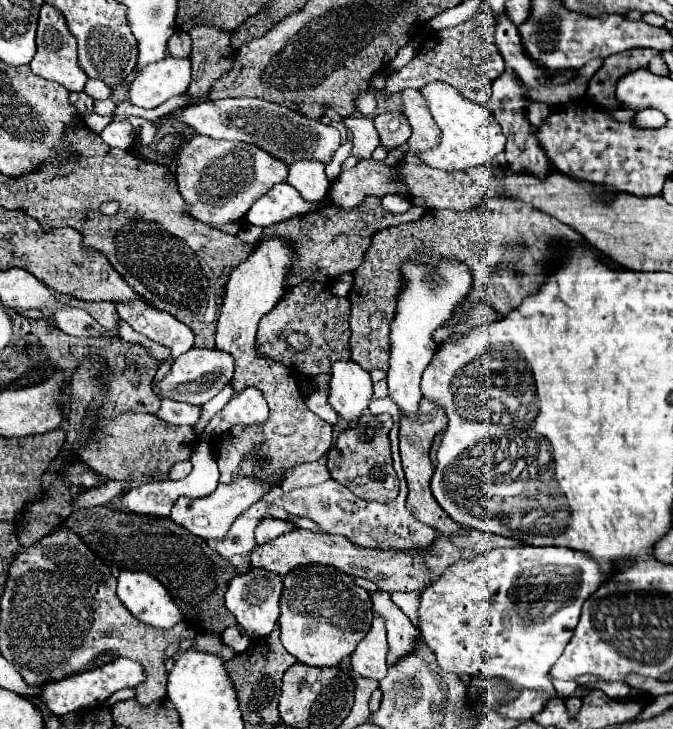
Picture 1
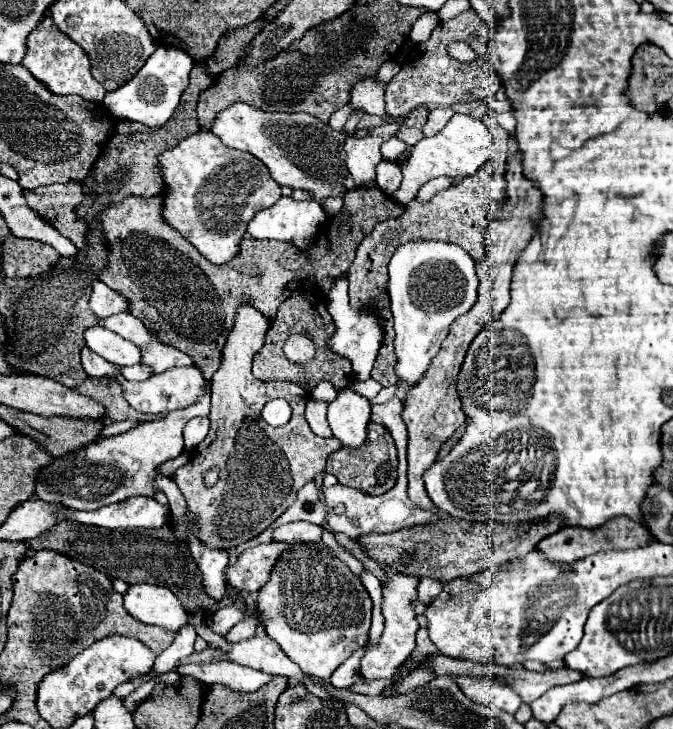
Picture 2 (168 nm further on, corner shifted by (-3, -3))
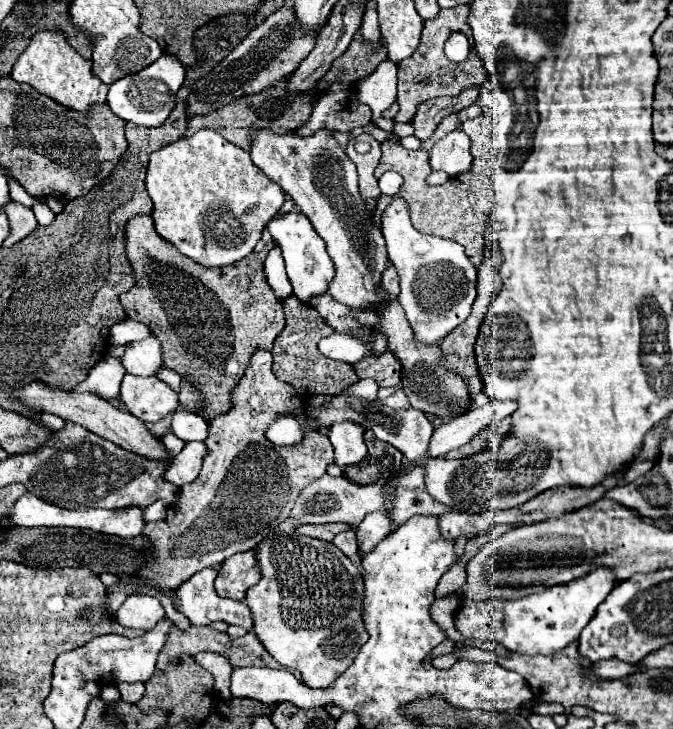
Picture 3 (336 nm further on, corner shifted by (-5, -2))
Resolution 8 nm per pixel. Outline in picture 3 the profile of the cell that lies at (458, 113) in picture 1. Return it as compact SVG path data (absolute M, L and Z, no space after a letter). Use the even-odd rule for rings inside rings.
M455 129L439 139L429 151L429 165L433 171L445 171L449 177L467 173L471 169L471 141L465 131Z

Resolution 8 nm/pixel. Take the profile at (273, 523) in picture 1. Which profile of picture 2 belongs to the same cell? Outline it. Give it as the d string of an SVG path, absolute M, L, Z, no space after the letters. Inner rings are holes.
M289 522L285 526L275 528L273 532L273 540L275 542L287 542L287 544L295 544L295 542L321 542L321 534L323 528L311 522Z

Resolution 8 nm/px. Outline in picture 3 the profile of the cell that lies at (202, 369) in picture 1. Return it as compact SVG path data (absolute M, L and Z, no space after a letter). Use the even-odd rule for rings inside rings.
M125 375L121 383L121 401L141 421L159 421L179 405L179 393L157 377Z

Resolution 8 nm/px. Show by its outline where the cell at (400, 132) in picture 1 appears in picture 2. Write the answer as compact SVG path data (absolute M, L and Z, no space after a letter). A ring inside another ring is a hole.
M415 108L407 118L403 118L397 138L403 140L407 146L415 146L423 138L423 124L427 122L427 112L427 108Z

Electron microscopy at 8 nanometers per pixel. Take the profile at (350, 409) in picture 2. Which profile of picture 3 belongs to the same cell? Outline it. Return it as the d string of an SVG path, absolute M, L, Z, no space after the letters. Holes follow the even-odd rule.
M353 421L335 423L329 429L329 439L335 447L335 463L345 469L347 465L359 463L367 455L367 447L363 443L365 429Z

